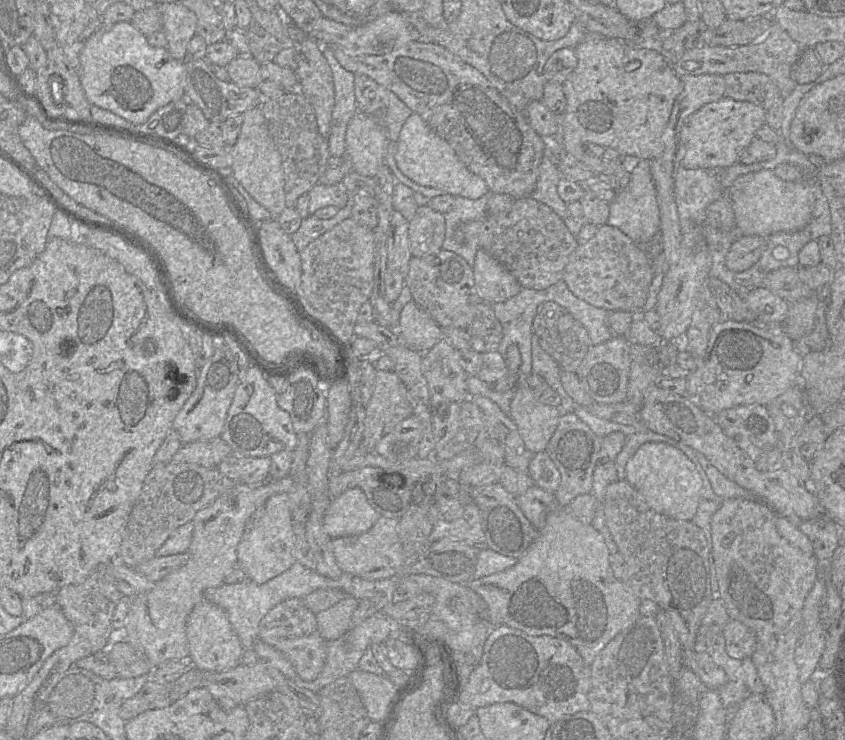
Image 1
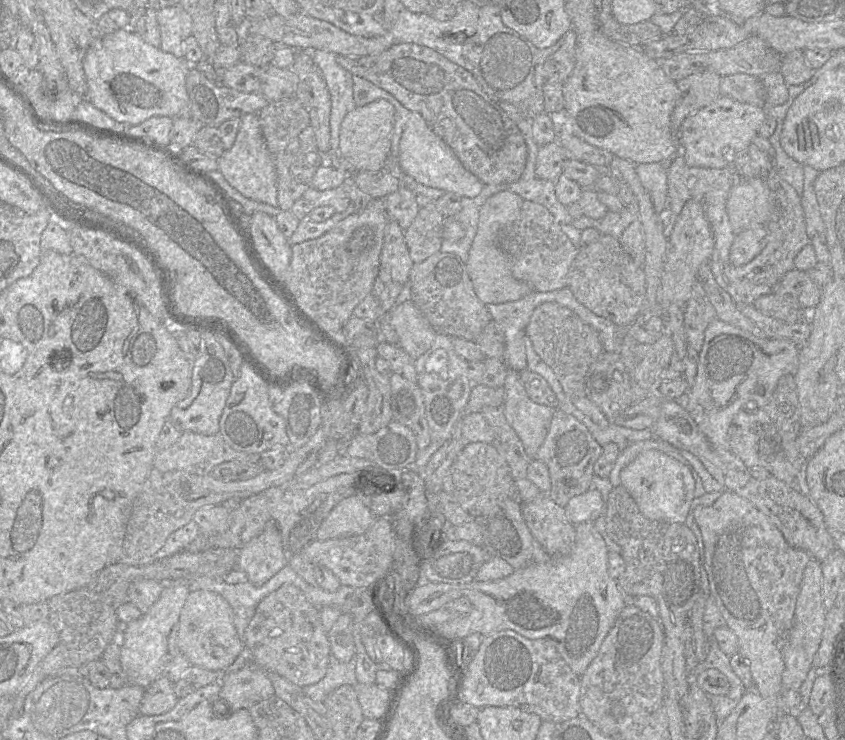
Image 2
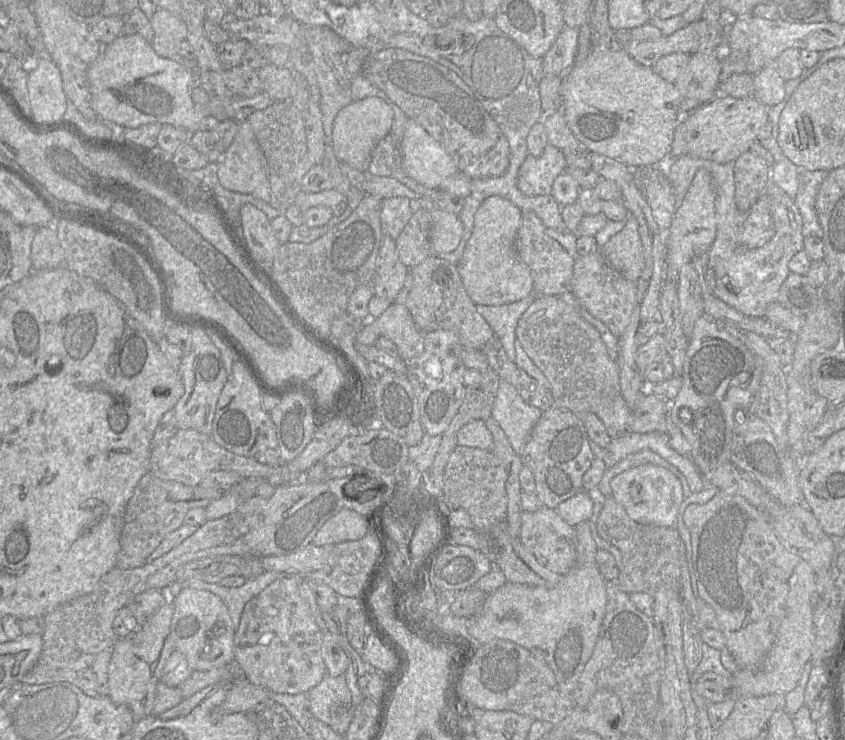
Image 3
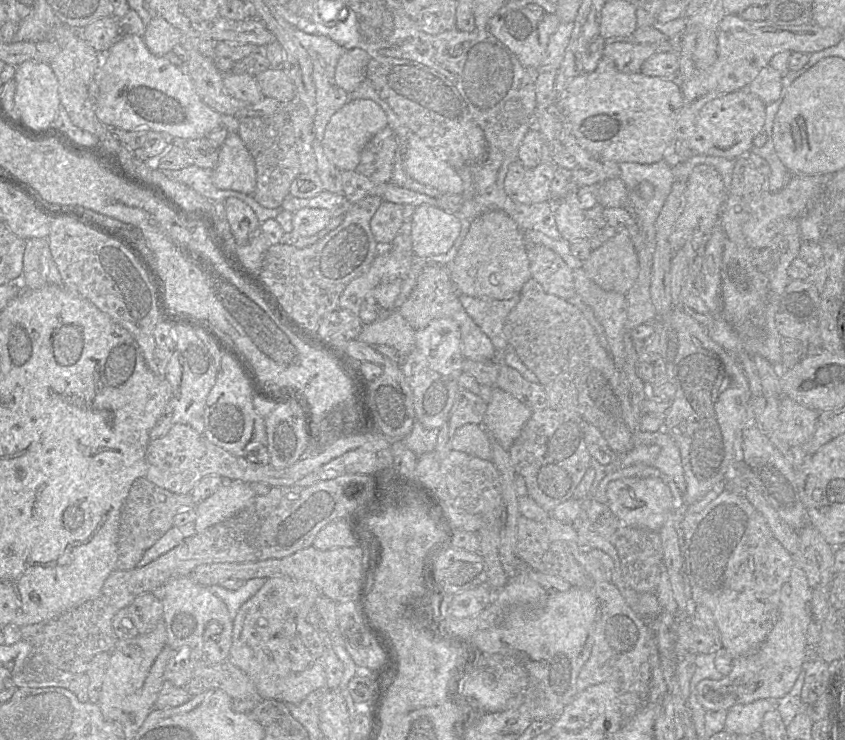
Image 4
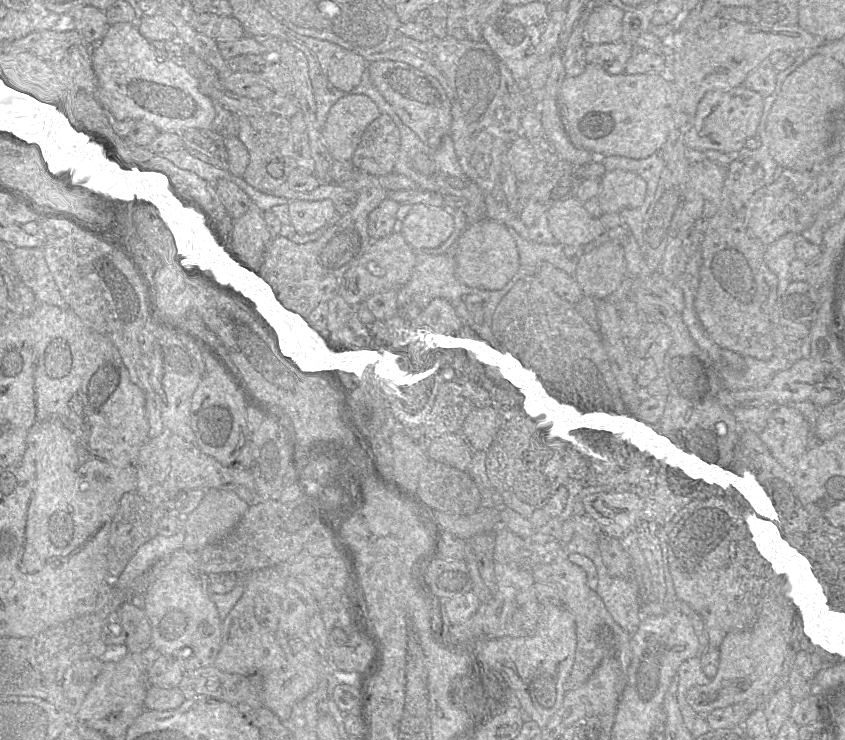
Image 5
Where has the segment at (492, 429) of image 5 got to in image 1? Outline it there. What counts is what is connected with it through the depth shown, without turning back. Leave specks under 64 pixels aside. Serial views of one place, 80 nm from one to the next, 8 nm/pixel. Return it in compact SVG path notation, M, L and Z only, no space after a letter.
M518 381L508 415L515 422L528 450L537 454L546 449L562 411L538 401L525 383Z

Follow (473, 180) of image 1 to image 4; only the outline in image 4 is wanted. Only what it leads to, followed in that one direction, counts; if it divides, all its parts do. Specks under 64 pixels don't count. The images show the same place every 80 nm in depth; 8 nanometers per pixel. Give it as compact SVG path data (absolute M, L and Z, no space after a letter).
M411 133L404 168L414 180L439 190L442 194L462 195L464 184L456 169L439 159L419 136Z

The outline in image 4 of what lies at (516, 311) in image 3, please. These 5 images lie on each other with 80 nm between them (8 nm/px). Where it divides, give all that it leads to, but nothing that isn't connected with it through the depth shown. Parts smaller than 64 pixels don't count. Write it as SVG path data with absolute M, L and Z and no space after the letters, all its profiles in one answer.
M463 293L459 294L459 300L467 314L490 338L498 362L501 362L502 354L506 352L508 346L503 334L505 319L517 305L519 299L519 295L515 295L508 300L495 300L475 298Z

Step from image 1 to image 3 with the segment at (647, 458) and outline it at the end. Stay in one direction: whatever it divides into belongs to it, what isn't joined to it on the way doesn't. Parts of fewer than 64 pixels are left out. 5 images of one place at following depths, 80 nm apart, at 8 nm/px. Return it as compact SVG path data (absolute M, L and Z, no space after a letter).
M653 464L640 465L618 474L611 480L610 486L610 496L635 522L661 527L675 526L684 493L679 475L671 469Z

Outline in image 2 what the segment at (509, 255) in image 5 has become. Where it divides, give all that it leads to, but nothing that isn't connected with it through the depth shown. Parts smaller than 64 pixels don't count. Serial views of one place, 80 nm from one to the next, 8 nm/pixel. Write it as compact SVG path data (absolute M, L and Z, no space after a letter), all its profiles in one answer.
M501 191L490 196L480 208L477 233L465 265L473 289L484 305L516 301L533 291L530 284L513 276L511 260L498 244L501 229L518 219L522 203L518 194Z

